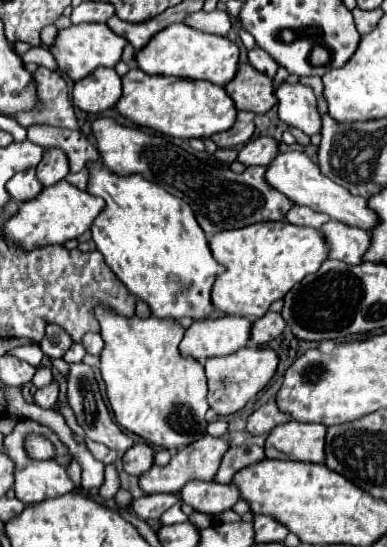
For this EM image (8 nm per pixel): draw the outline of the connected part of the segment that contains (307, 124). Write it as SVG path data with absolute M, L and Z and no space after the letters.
M280 82L276 90L278 98L278 116L282 122L288 126L294 126L308 136L320 132L322 128L322 118L316 108L316 96L314 90L306 84L290 84L290 82Z

